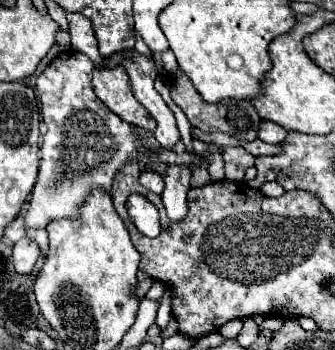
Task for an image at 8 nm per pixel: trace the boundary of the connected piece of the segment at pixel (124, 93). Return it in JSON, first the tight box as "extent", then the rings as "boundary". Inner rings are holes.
{"extent":[92,66,156,130],"boundary":[[[124,66],[94,68],[92,86],[96,96],[124,122],[144,130],[156,128],[156,120],[148,114],[148,110],[144,110],[144,106],[140,106],[140,102],[136,102],[130,88],[128,72]]]}

